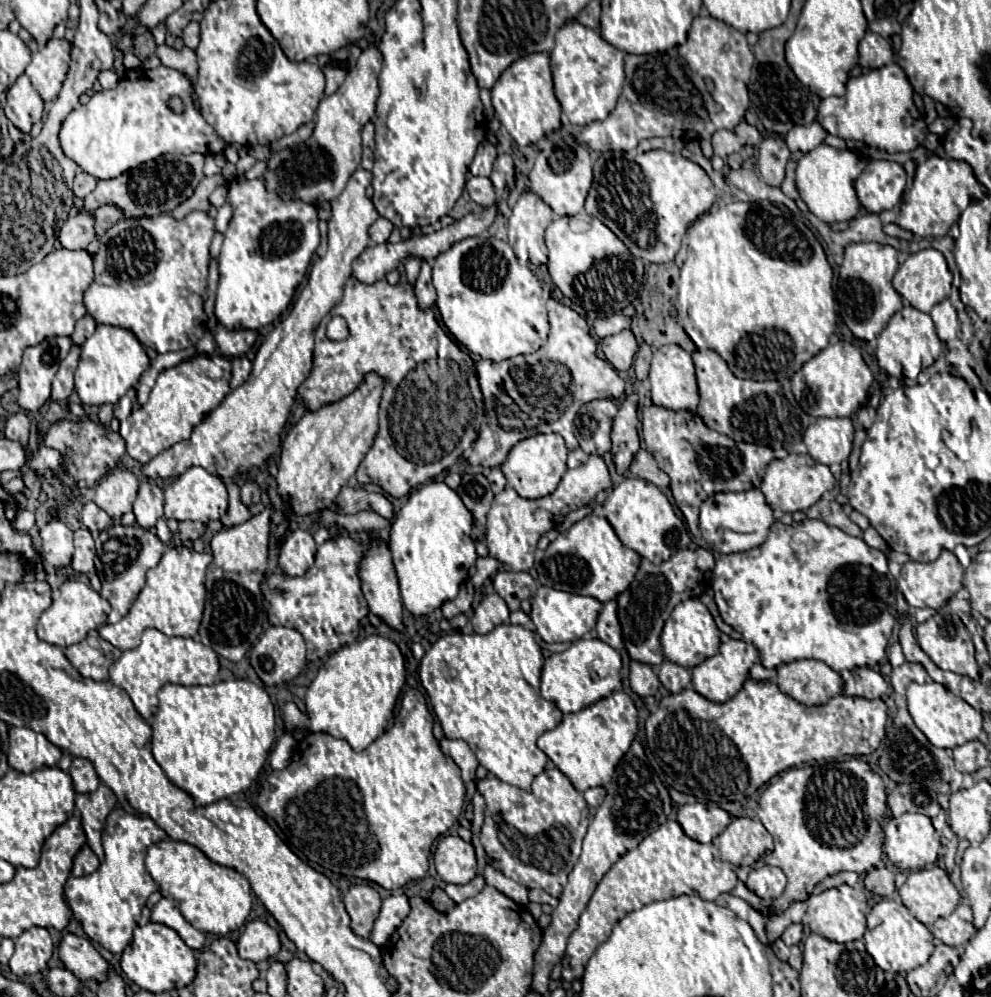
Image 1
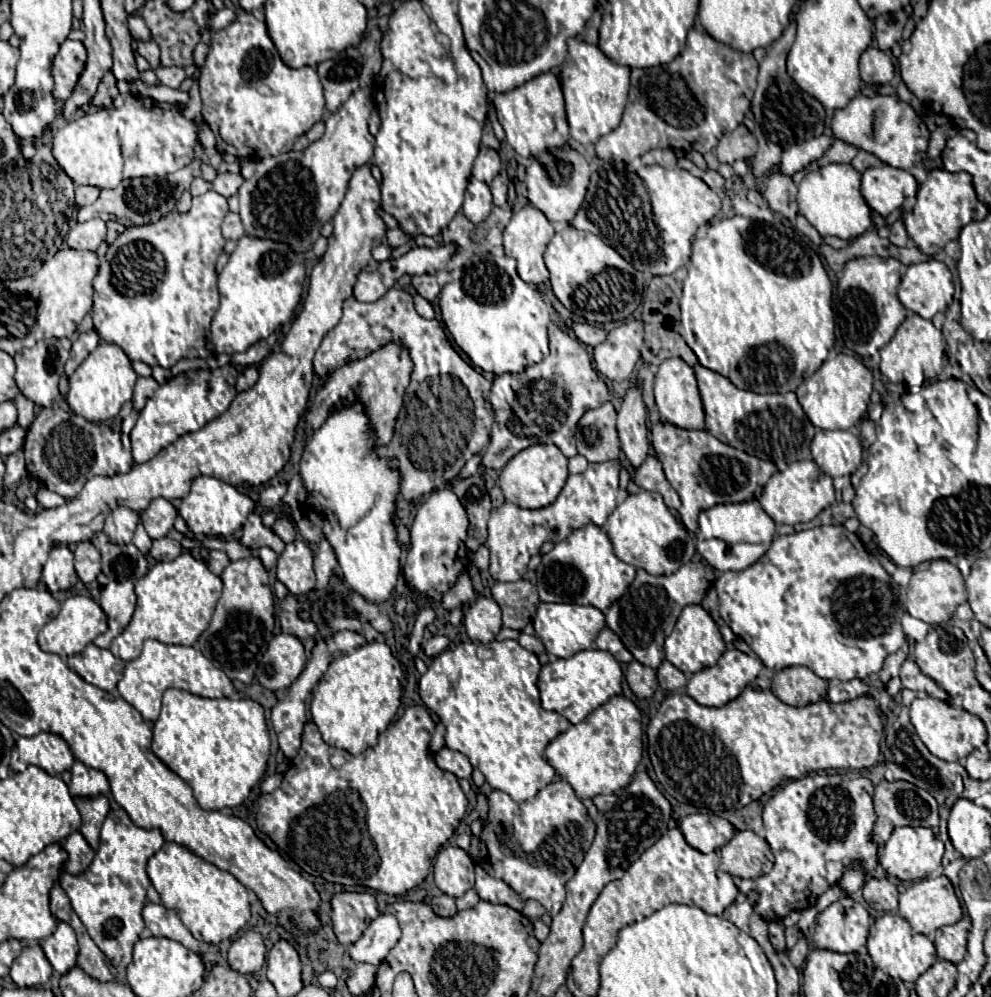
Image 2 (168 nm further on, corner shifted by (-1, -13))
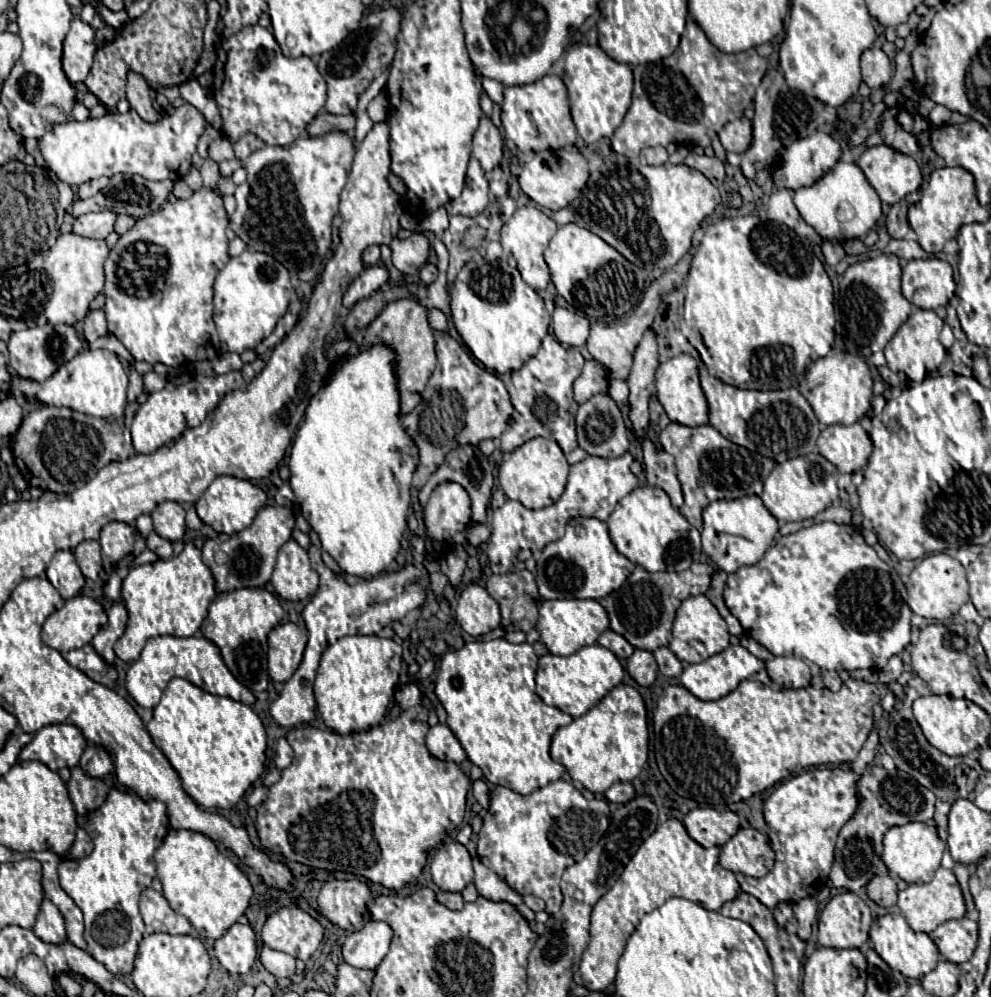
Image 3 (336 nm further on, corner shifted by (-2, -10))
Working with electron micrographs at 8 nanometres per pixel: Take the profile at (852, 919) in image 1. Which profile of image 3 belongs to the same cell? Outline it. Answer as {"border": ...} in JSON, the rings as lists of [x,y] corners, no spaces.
{"border":[[[852,891],[832,897],[820,913],[818,943],[824,947],[860,947],[868,941],[872,923],[869,906]]]}

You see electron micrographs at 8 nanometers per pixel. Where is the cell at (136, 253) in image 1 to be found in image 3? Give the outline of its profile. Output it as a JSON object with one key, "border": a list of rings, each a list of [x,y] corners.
{"border":[[[200,189],[196,193],[192,193],[192,197],[188,199],[168,199],[158,211],[142,217],[136,221],[136,225],[124,233],[120,237],[120,241],[114,245],[114,249],[110,251],[110,257],[104,265],[106,269],[106,285],[104,285],[104,295],[106,295],[106,317],[108,317],[108,331],[130,351],[130,355],[134,357],[134,361],[146,361],[150,365],[154,363],[164,363],[168,367],[176,367],[176,365],[184,365],[184,363],[192,363],[192,361],[204,361],[208,359],[210,349],[218,351],[220,349],[220,341],[218,341],[218,333],[212,321],[212,295],[214,295],[214,277],[218,275],[218,271],[228,263],[228,237],[226,237],[226,227],[228,227],[228,215],[226,209],[222,205],[222,197],[212,191],[212,189]]]}

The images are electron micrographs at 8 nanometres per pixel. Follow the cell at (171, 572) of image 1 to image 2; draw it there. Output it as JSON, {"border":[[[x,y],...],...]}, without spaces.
{"border":[[[183,552],[171,562],[157,562],[147,576],[135,584],[137,608],[129,626],[111,642],[111,654],[121,660],[135,660],[141,654],[141,646],[147,638],[155,638],[163,644],[195,646],[201,632],[211,620],[215,600],[221,596],[223,582],[215,576],[207,564],[195,560],[189,552]]]}

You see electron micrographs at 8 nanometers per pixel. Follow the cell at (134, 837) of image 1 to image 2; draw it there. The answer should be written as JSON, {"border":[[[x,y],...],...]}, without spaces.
{"border":[[[123,808],[111,810],[101,828],[101,846],[87,872],[71,876],[61,872],[59,884],[71,900],[73,910],[85,924],[89,936],[105,954],[105,958],[119,970],[131,962],[135,942],[143,932],[141,910],[147,904],[147,888],[151,880],[145,872],[147,860],[165,844],[159,830],[145,830],[131,822]]]}

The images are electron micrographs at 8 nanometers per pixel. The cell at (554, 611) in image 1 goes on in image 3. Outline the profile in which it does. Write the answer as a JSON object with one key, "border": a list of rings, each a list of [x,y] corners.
{"border":[[[560,599],[560,601],[544,601],[540,605],[540,617],[536,623],[536,631],[540,633],[540,641],[548,647],[552,655],[572,655],[586,645],[594,645],[608,629],[610,621],[606,609],[594,599]]]}

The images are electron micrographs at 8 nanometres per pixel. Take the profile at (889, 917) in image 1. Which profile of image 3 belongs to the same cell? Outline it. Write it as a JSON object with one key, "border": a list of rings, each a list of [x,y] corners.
{"border":[[[882,915],[878,917],[872,927],[870,927],[870,939],[874,941],[874,949],[876,953],[894,969],[900,971],[904,977],[910,979],[920,979],[926,973],[930,973],[936,963],[940,961],[940,953],[938,947],[934,945],[934,941],[926,935],[926,933],[916,933],[910,929],[910,925],[906,923],[906,919],[902,915]]]}

